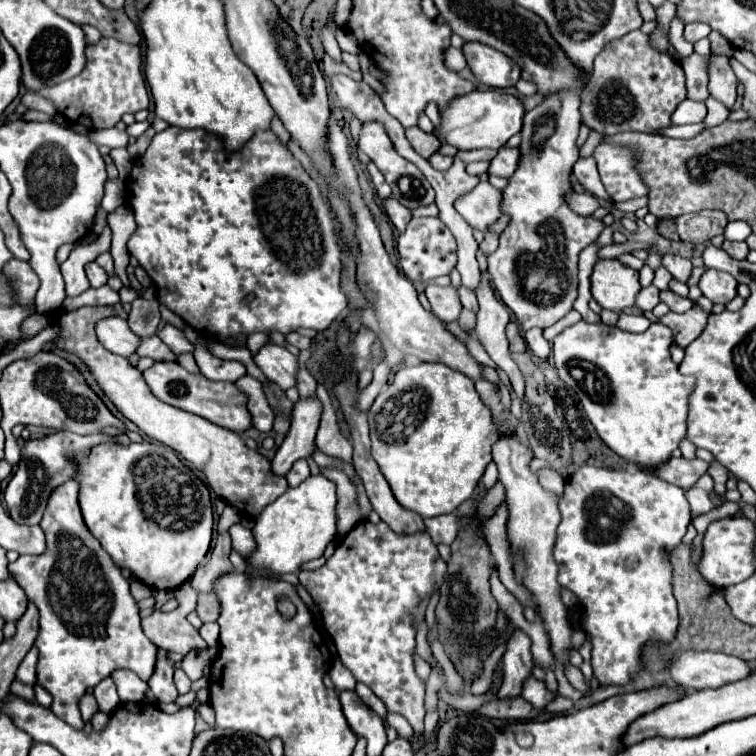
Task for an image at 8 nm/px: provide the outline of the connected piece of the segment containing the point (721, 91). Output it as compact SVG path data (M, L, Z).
M711 54L707 72L709 72L709 84L707 84L709 94L731 110L737 98L737 92L735 92L737 76L729 66L729 58L721 54Z

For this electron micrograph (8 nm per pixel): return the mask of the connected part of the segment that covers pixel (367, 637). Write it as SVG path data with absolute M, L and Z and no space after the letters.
M365 520L341 538L335 554L325 562L325 566L321 566L319 570L299 572L299 582L305 586L305 590L311 594L313 602L321 610L323 626L333 638L343 666L347 666L357 682L367 684L389 712L407 718L417 734L423 734L425 684L415 674L413 664L415 630L417 624L425 618L425 608L431 594L443 584L445 570L447 566L427 532L399 536L391 532L385 522L371 524Z

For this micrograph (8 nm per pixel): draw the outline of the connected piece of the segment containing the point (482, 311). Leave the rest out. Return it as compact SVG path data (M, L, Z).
M481 272L481 280L475 294L479 302L477 310L477 326L475 334L479 342L485 346L487 354L493 358L493 362L509 376L509 382L513 390L517 392L519 398L523 398L523 376L519 374L519 368L511 360L509 348L507 348L507 338L505 338L505 326L509 322L509 312L505 304L495 296L487 272Z

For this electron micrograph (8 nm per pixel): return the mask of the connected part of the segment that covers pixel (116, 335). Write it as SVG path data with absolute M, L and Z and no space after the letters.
M119 316L99 322L99 326L95 326L95 332L97 332L99 342L109 352L123 356L123 358L131 358L141 344L141 338L131 332L127 320L119 318Z

